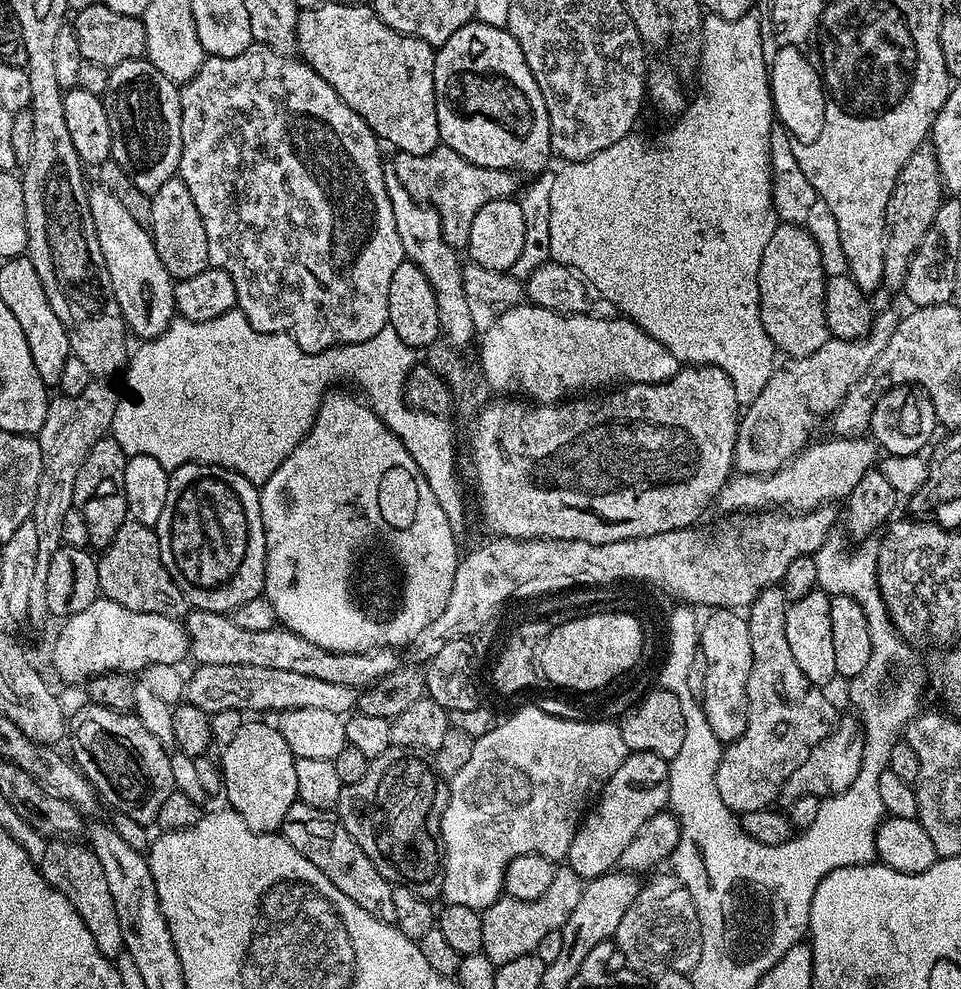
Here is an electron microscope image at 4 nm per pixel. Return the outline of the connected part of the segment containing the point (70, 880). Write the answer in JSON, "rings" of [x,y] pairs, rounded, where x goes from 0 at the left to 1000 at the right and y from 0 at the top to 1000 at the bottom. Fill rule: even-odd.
{"rings":[[[54,847],[50,849],[48,865],[41,874],[41,880],[52,896],[56,896],[71,909],[73,916],[81,920],[89,940],[98,948],[102,961],[113,969],[120,969],[130,962],[127,939],[124,936],[122,921],[119,918],[118,905],[110,892],[109,881],[96,862],[91,852],[75,847]]]}

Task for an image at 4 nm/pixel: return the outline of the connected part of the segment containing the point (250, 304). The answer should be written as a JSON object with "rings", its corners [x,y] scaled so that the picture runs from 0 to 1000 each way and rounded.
{"rings":[[[263,42],[252,55],[243,55],[243,59],[216,57],[206,75],[187,89],[187,106],[189,156],[185,178],[194,184],[194,192],[198,192],[202,208],[206,208],[206,216],[210,216],[217,268],[239,277],[246,294],[246,311],[254,316],[260,330],[270,336],[297,336],[319,356],[338,356],[354,348],[381,346],[389,342],[393,334],[404,331],[406,281],[422,260],[410,229],[410,208],[406,208],[406,196],[400,183],[402,166],[395,163],[398,146],[387,128],[356,103],[348,87],[315,61],[294,57],[281,51],[281,47]]]}

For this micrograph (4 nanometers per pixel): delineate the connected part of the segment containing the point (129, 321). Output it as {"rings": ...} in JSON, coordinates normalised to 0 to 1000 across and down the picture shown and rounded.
{"rings":[[[93,189],[92,207],[98,220],[102,249],[106,249],[106,261],[110,261],[110,273],[114,273],[114,289],[119,289],[119,301],[123,301],[130,329],[138,341],[146,340],[147,345],[161,344],[177,331],[184,313],[181,284],[173,269],[169,269],[169,261],[164,261],[157,234],[139,224],[139,219],[128,210],[123,200],[119,200],[119,196],[114,196],[112,190]]]}

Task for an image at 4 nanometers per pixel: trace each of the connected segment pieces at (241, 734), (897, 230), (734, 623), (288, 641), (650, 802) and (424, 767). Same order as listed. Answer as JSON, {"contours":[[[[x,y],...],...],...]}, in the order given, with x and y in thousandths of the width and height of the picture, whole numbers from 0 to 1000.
{"contours":[[[[251,731],[241,741],[241,747],[232,753],[232,804],[237,805],[240,820],[248,822],[262,840],[283,843],[298,827],[298,819],[309,812],[310,787],[306,787],[308,765],[290,735],[279,732]]],[[[959,148],[954,154],[947,156],[947,160],[943,160],[943,168],[934,172],[930,192],[922,208],[920,260],[918,261],[918,281],[921,292],[925,291],[926,294],[933,296],[940,292],[949,258],[959,245],[959,241],[964,241],[964,233],[968,233],[968,224],[972,224],[972,216],[976,216],[983,196],[981,187],[978,185],[974,157],[970,155],[969,149]]],[[[746,615],[728,631],[728,658],[735,661],[735,692],[730,707],[735,730],[750,750],[767,748],[778,733],[776,690],[780,686],[783,654],[778,628],[769,618]]],[[[197,618],[195,658],[200,659],[205,672],[219,673],[281,673],[281,677],[306,677],[309,681],[324,681],[339,690],[353,690],[371,698],[387,695],[414,675],[413,656],[390,655],[387,659],[344,659],[318,649],[302,636],[288,633],[281,637],[252,637],[243,633],[240,622],[231,619]]],[[[655,760],[647,775],[639,779],[639,783],[605,829],[597,843],[597,851],[593,851],[590,877],[598,880],[611,892],[630,886],[644,875],[647,859],[651,859],[651,854],[659,849],[660,843],[664,843],[664,839],[668,839],[668,835],[676,827],[681,827],[681,823],[696,816],[695,774],[696,769],[685,762]]],[[[411,754],[404,756],[396,764],[383,770],[381,784],[374,791],[355,796],[354,806],[348,820],[356,831],[356,835],[360,835],[360,843],[364,843],[364,847],[368,847],[368,851],[373,851],[373,855],[377,855],[377,861],[381,863],[381,868],[385,868],[385,872],[389,872],[393,884],[398,884],[398,888],[402,888],[404,893],[409,896],[417,894],[427,900],[431,900],[431,904],[435,904],[440,910],[453,911],[460,903],[460,892],[462,891],[462,859],[458,852],[458,832],[462,822],[462,809],[460,806],[464,801],[464,793],[463,790],[459,789],[458,784],[454,782],[453,776],[446,769],[444,772],[440,767],[444,768],[440,763],[434,762],[427,756]]]]}

